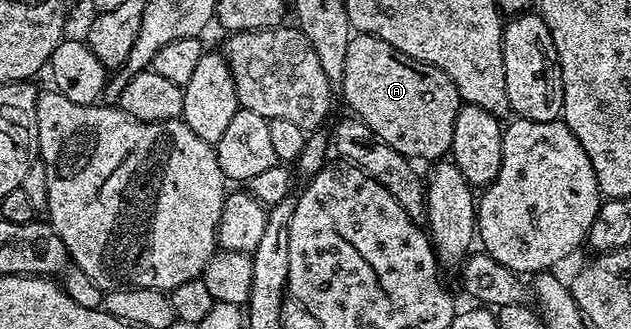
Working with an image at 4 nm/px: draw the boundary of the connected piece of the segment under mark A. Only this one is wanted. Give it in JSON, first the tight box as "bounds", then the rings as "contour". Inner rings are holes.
{"bounds":[340,34,460,162],"contour":[[[365,34],[351,35],[348,42],[348,54],[344,57],[344,82],[340,96],[346,99],[353,115],[369,126],[375,136],[380,137],[392,150],[411,161],[430,160],[438,162],[447,155],[452,146],[456,118],[460,107],[458,88],[454,80],[431,64],[414,60],[408,54],[396,50],[391,44],[385,44],[380,38]]]}

